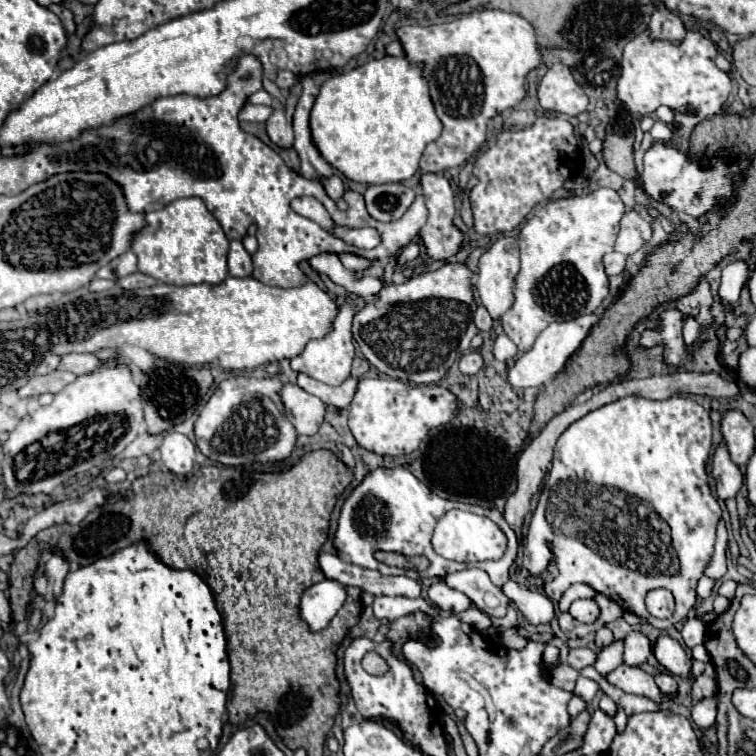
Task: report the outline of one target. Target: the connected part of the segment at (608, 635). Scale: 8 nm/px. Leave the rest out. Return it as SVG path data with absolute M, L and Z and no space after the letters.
M601 627L601 629L595 633L595 645L597 645L599 649L611 645L613 641L615 641L615 637L613 637L613 633L611 633L607 627Z

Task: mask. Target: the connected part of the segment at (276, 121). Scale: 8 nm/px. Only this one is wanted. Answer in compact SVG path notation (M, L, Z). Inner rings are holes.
M273 111L273 115L267 119L265 125L267 125L267 135L275 145L279 145L281 149L293 147L293 127L285 119L283 111Z

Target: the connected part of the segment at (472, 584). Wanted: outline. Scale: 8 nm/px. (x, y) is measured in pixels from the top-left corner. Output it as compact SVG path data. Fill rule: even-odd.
M465 569L465 571L459 571L459 573L447 575L443 581L447 583L447 587L465 593L473 601L473 605L477 609L481 609L483 613L487 613L491 617L503 617L507 613L509 599L503 595L503 591L499 587L495 587L491 583L491 579L489 579L489 575L485 571L481 571L481 569ZM487 593L493 593L499 599L499 605L495 609L485 605L485 595Z

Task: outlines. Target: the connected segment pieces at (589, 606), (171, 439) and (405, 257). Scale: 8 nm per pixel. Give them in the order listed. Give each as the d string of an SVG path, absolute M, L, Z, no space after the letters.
M577 599L569 607L569 615L581 623L593 623L599 617L599 607L593 599Z
M167 433L159 451L161 451L161 461L171 473L187 475L193 469L197 449L189 437L181 433Z
M409 243L401 253L399 253L399 257L397 257L397 263L407 263L407 261L413 261L413 259L417 259L417 255L419 255L419 245L417 243Z

